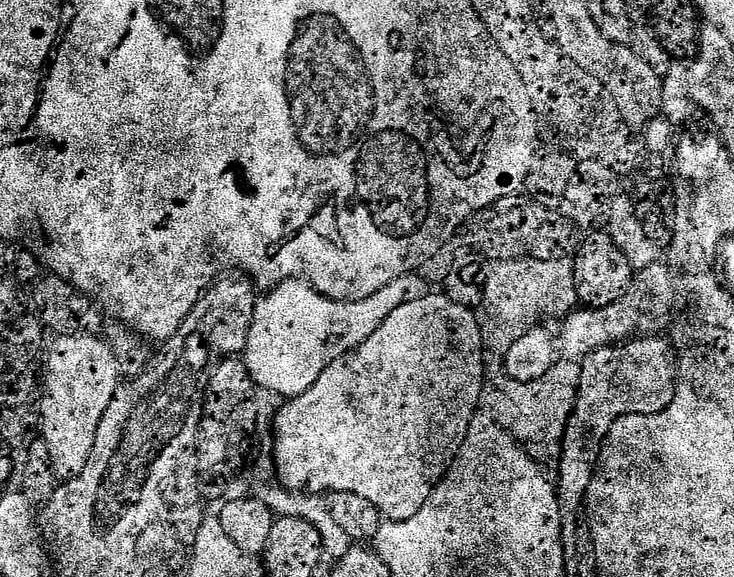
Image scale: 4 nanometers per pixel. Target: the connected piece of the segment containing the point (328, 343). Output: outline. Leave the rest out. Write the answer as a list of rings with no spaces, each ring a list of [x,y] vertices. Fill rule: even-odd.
[[[389,286],[363,301],[359,307],[345,306],[325,299],[315,287],[307,287],[285,287],[277,291],[265,303],[269,304],[257,311],[250,339],[252,375],[270,391],[295,398],[307,395],[320,375],[344,353],[351,352],[357,344],[361,344],[371,334],[373,327],[398,307],[401,299],[399,287]]]

